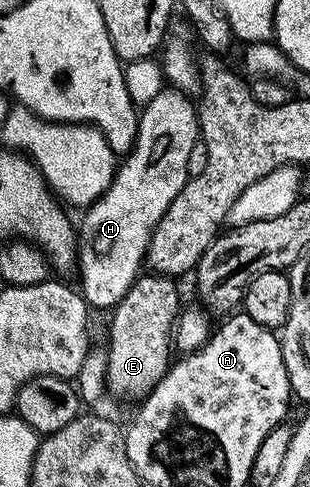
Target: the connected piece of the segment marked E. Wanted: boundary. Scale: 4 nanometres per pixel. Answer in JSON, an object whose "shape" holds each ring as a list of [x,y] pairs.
{"shape":[[[138,276],[127,295],[123,295],[123,299],[111,310],[109,362],[105,365],[105,381],[110,391],[117,397],[126,397],[134,402],[148,397],[161,381],[161,376],[169,370],[169,348],[175,345],[175,326],[182,312],[181,293],[174,278],[145,276]]]}

